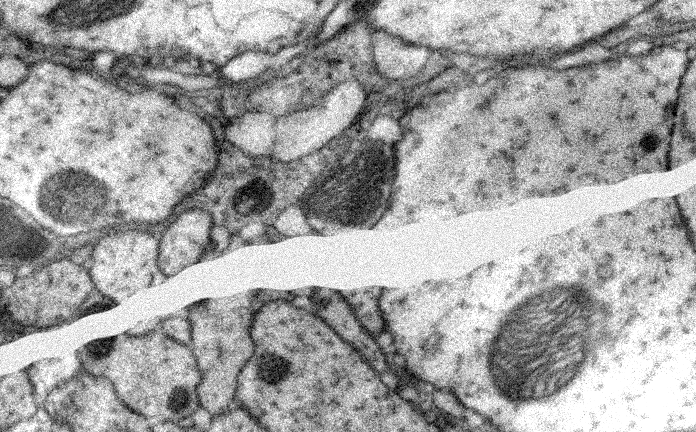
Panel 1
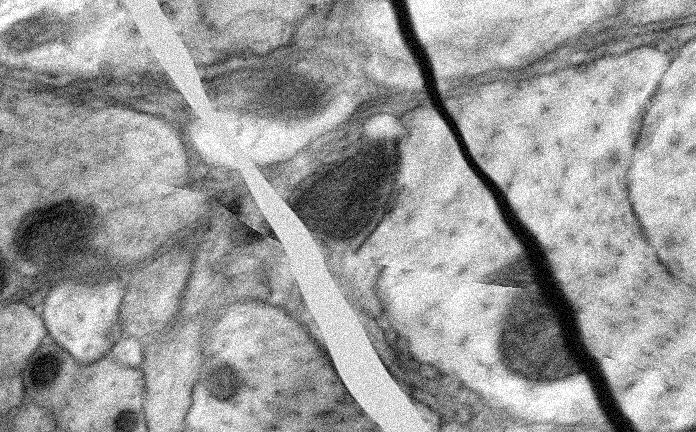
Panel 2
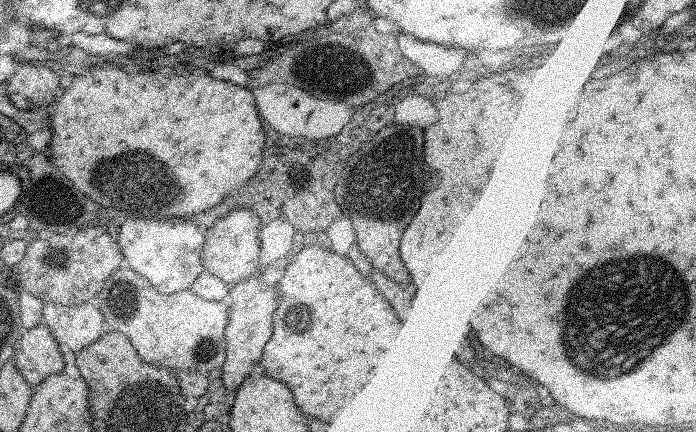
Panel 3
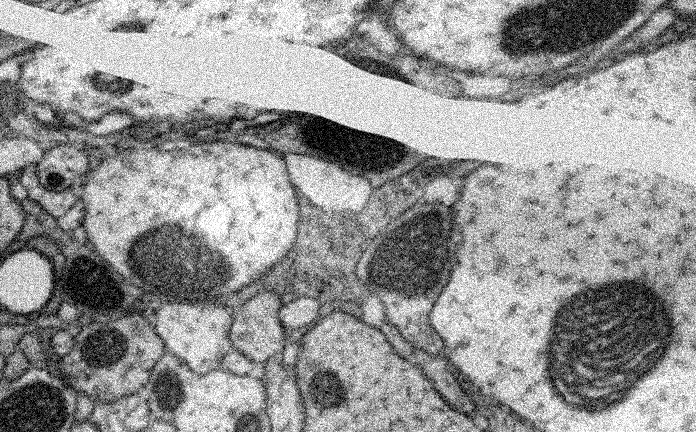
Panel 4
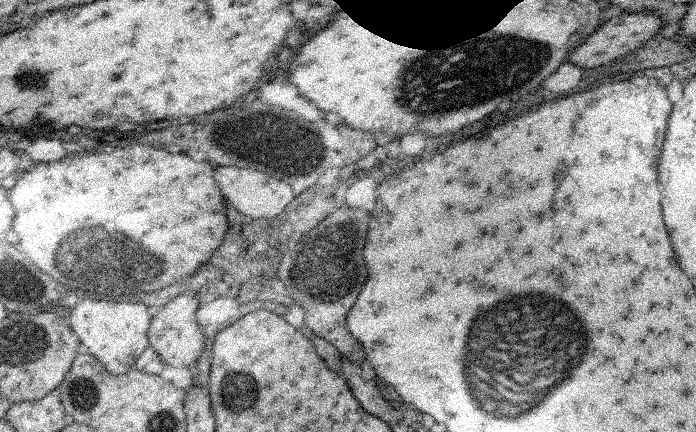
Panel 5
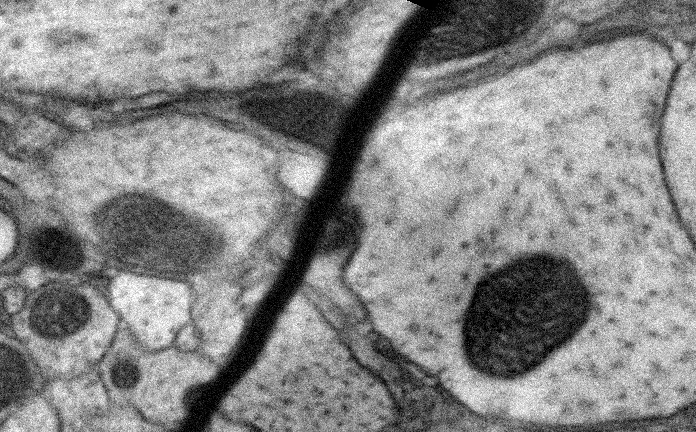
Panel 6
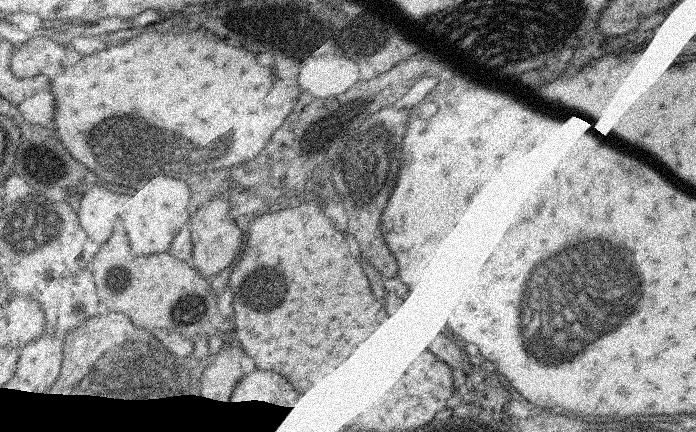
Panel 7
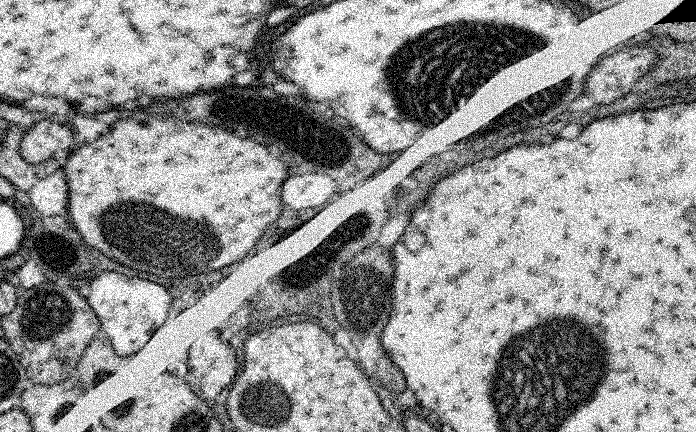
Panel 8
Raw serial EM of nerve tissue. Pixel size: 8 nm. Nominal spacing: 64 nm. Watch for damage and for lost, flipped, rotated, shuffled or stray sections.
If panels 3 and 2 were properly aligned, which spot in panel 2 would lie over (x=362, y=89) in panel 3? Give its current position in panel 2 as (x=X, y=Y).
(x=320, y=113)

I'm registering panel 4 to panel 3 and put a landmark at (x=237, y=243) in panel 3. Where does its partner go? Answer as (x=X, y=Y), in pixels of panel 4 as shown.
(x=259, y=316)

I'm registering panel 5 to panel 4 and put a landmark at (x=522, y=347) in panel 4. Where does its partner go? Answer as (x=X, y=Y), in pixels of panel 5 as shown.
(x=439, y=352)

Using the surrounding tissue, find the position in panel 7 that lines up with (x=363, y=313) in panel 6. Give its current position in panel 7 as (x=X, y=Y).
(x=395, y=263)

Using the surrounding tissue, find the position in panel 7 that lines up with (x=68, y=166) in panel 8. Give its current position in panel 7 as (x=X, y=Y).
(x=68, y=85)

